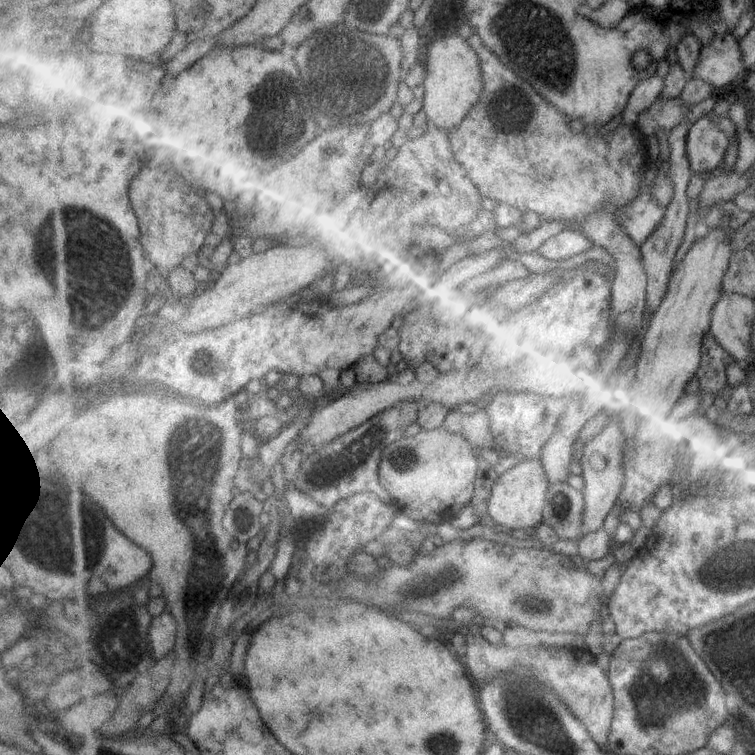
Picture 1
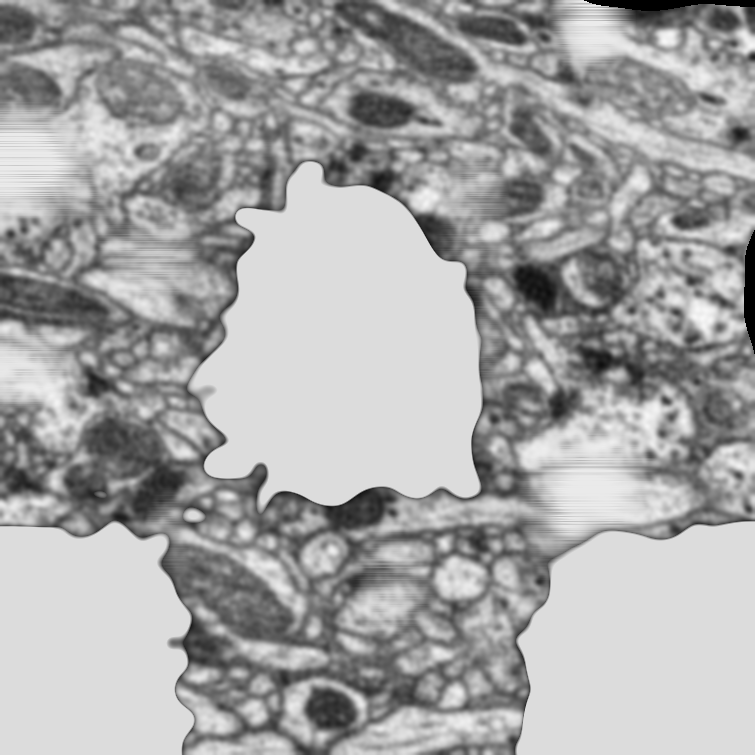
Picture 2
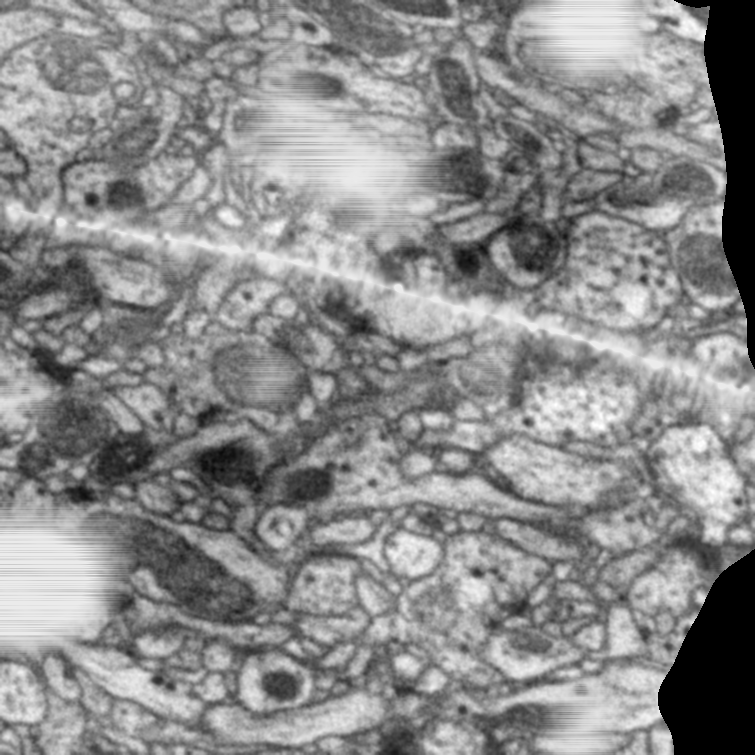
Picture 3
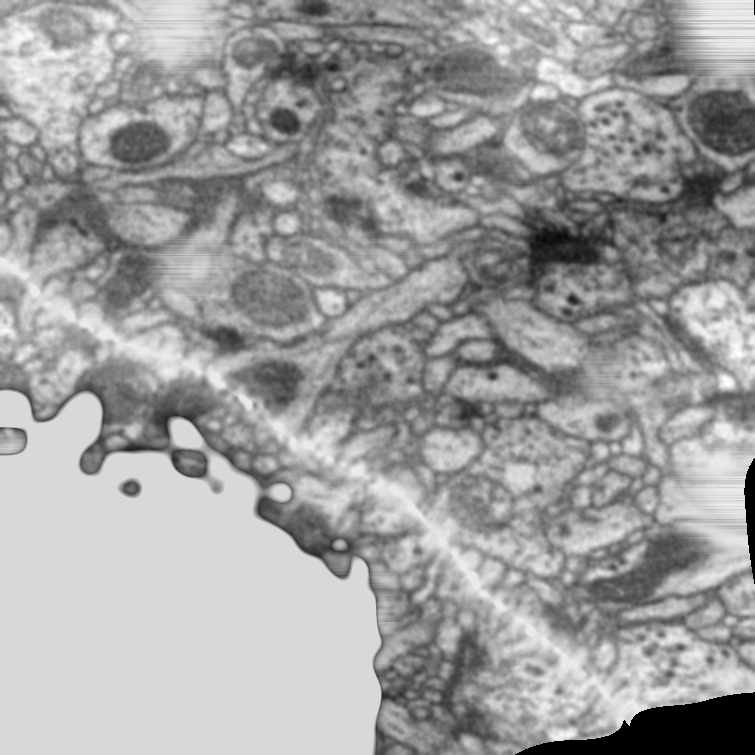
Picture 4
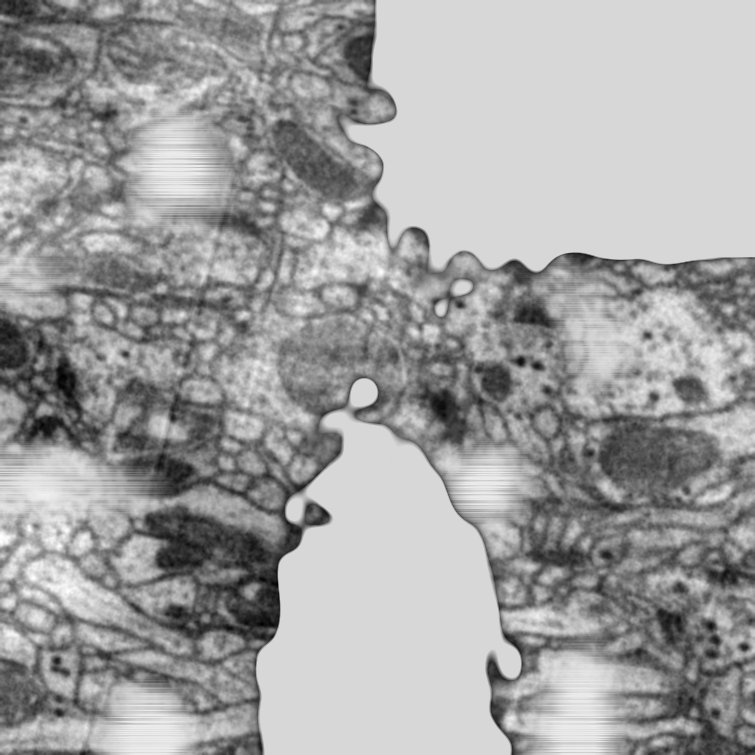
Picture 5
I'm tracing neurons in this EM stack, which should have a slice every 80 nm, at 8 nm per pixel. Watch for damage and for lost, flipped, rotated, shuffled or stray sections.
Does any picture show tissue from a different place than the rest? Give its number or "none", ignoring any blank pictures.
1

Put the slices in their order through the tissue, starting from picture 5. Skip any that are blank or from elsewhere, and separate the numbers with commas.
5, 2, 3, 4

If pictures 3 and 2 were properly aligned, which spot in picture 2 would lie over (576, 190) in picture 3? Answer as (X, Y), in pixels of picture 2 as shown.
(645, 214)

